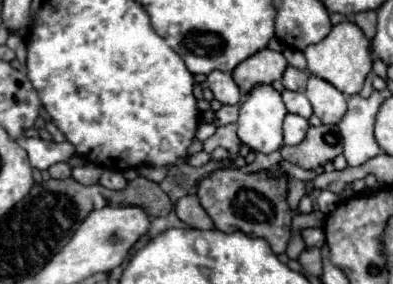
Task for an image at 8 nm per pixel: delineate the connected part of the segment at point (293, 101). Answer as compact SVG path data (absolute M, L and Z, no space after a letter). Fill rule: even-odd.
M285 90L283 92L283 102L287 106L287 110L291 114L299 114L303 118L309 118L313 114L313 108L307 100L307 96L303 92L293 92L293 90Z

